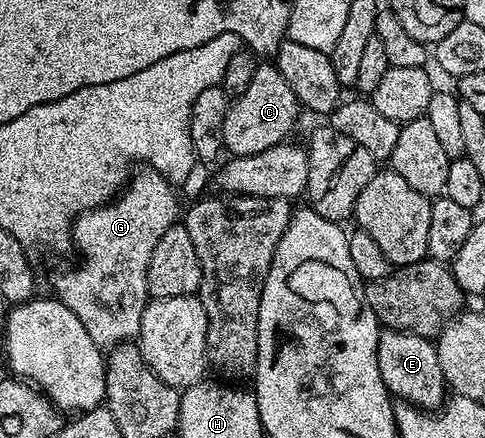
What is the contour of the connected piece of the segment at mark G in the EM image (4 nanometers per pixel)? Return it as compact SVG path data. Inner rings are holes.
M140 168L129 177L126 185L110 202L97 206L94 210L86 210L72 224L72 241L75 249L80 249L81 262L64 270L52 286L55 297L59 298L78 320L90 332L90 340L101 348L111 348L122 342L132 342L139 335L142 324L142 312L150 301L148 296L148 269L150 256L154 256L154 248L171 226L177 225L182 214L182 205L176 199L173 183L151 168Z

